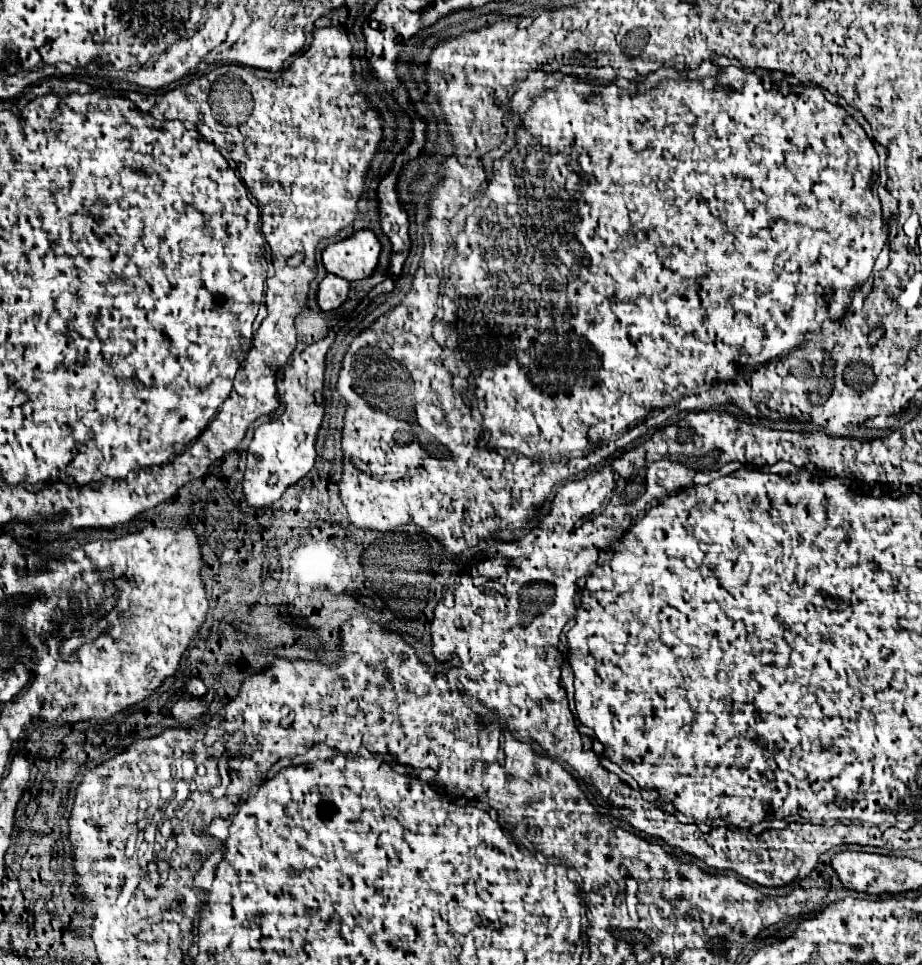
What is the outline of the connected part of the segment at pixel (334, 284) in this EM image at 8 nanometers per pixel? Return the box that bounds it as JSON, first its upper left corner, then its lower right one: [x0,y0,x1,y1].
[317,274,349,312]

